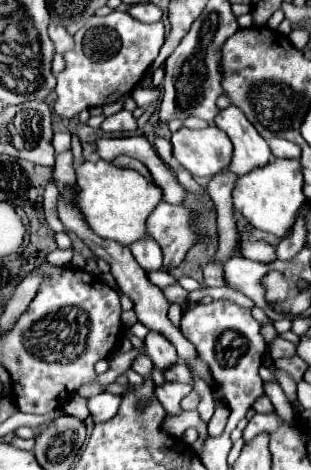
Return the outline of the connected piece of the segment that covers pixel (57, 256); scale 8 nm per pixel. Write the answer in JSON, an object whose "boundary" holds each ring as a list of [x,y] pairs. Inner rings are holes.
{"boundary":[[[53,250],[51,254],[47,254],[47,262],[49,264],[55,264],[55,266],[63,266],[63,264],[69,264],[71,262],[71,256],[73,256],[73,250]]]}

